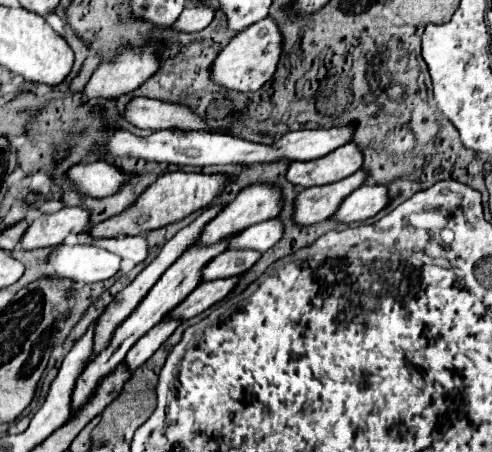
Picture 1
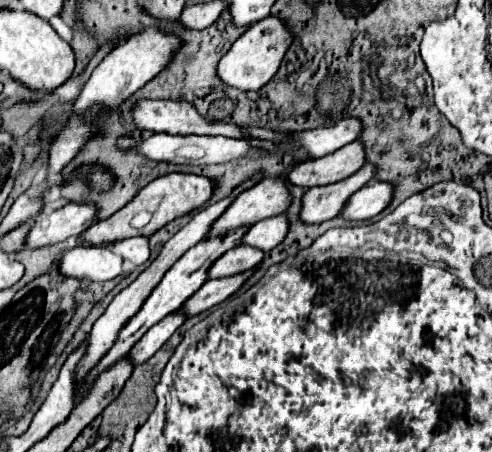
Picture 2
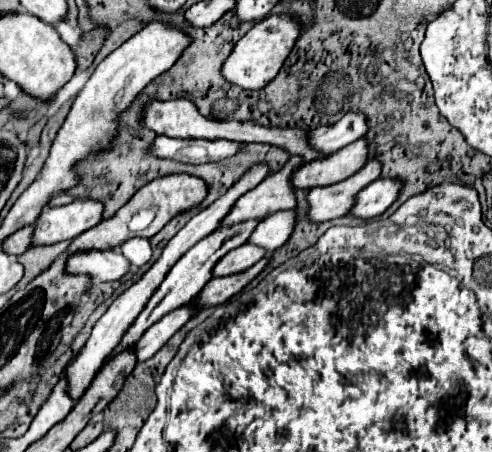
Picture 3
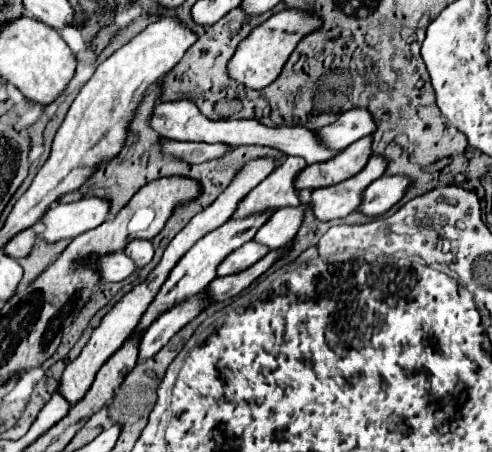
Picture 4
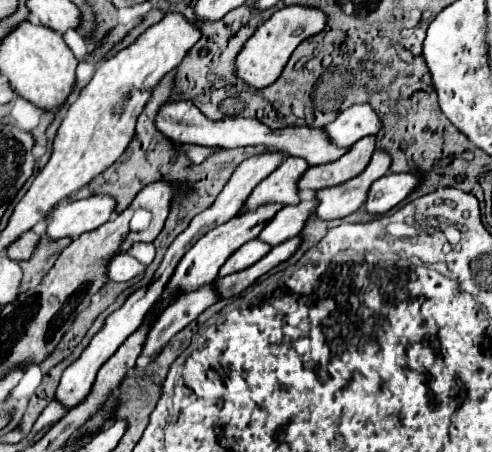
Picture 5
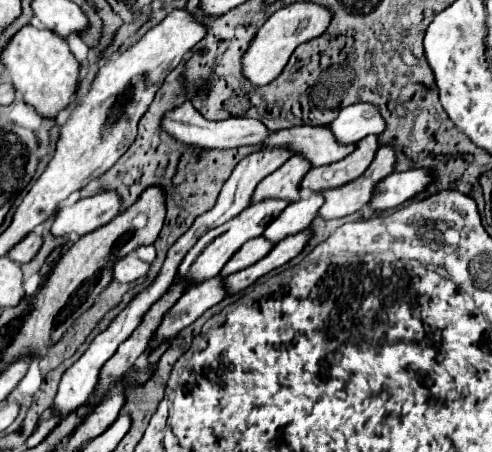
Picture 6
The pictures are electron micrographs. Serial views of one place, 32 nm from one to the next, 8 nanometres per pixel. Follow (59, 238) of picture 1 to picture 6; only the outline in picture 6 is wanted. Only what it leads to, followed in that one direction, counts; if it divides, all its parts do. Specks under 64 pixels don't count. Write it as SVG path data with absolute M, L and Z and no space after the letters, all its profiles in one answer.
M102 192L90 198L80 198L72 206L60 206L60 210L56 212L56 220L52 224L52 232L56 236L68 234L72 238L80 238L108 224L120 212L122 198L116 192Z

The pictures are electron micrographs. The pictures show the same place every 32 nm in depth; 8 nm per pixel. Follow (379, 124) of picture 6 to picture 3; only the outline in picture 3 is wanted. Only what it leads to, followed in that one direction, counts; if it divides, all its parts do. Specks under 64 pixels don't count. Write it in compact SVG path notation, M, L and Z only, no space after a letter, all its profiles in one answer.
M346 112L336 124L320 126L312 132L312 140L324 148L324 152L338 152L340 148L360 140L368 132L368 118L362 112Z

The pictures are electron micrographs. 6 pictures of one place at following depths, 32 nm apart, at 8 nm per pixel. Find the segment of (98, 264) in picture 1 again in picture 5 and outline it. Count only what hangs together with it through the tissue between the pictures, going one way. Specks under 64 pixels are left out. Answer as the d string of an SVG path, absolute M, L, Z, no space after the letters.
M124 254L124 256L116 256L116 260L112 260L112 264L108 264L108 276L114 282L128 282L140 274L144 274L146 264L138 262L132 254Z

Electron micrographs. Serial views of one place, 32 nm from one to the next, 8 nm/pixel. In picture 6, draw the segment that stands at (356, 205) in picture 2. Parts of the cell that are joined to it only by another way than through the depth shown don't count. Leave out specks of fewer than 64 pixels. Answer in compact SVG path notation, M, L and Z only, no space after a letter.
M414 168L408 172L392 172L384 182L378 184L376 196L372 196L370 206L376 210L388 210L404 204L416 194L424 192L434 182L434 174L428 168Z

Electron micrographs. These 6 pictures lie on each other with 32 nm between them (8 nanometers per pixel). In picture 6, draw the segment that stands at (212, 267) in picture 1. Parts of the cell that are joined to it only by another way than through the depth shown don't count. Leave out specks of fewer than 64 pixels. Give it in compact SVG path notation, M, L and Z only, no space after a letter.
M264 236L248 240L248 242L240 248L240 252L236 252L236 256L232 256L232 260L228 260L228 264L224 266L224 270L220 272L220 276L230 276L230 274L234 274L234 272L240 272L240 270L256 264L256 262L262 260L272 248L274 248L274 242L266 240Z

